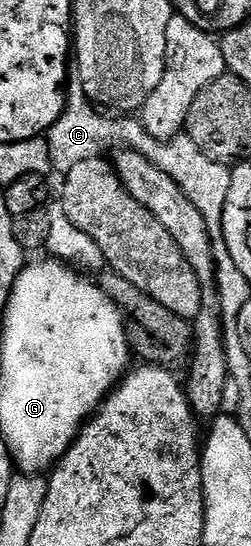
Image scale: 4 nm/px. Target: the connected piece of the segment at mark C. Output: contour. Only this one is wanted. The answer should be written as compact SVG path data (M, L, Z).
M72 81L67 84L66 98L64 100L64 112L62 117L54 123L51 130L46 133L48 148L50 149L50 161L52 171L59 176L68 175L83 161L99 159L109 151L129 150L142 153L162 173L168 173L190 197L194 209L202 213L209 231L219 232L222 225L222 213L226 209L226 197L230 193L230 181L232 180L232 167L227 163L210 161L198 145L187 137L177 137L175 139L163 140L150 137L150 133L144 130L143 122L136 117L116 117L116 120L107 119L84 94L84 86L79 81Z

